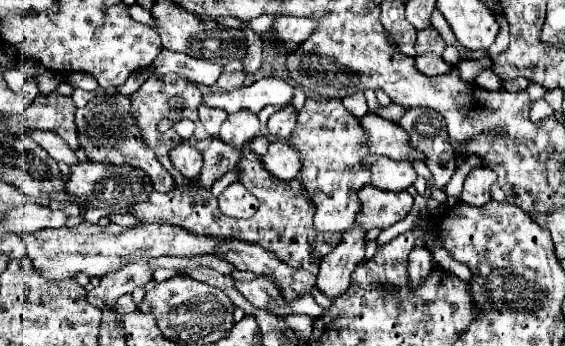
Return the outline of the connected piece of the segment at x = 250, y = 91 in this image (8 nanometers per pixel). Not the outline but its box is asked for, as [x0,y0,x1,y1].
[202,77,294,115]

